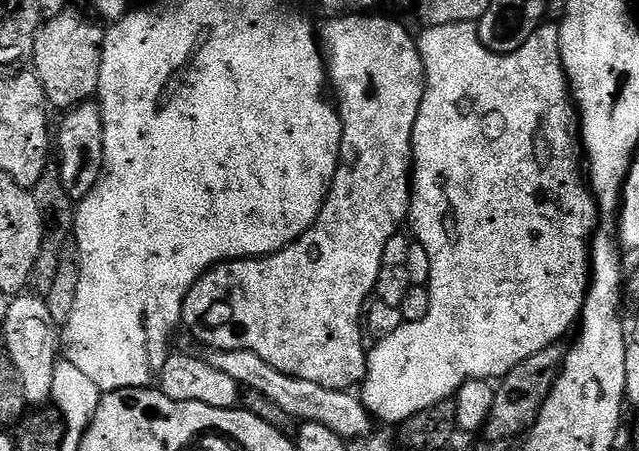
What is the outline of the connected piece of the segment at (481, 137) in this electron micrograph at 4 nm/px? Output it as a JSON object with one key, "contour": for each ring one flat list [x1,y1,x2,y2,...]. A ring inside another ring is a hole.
{"contour":[[451,22,450,24,442,24,441,26,428,26,425,29,424,35,419,35,418,45,420,48,420,59,424,65,424,99,420,105,418,112,418,120,414,124,414,136,412,137,412,204,410,207,410,227,411,233,414,235,415,241,422,248,426,248,426,256,430,256,430,280,428,281,428,295,430,296,430,312,426,316,426,320,421,322,405,322,403,326,398,328,398,332,391,334,389,338,381,338,375,343,376,347,367,351,368,355,368,371,364,373,362,383,362,401,368,409,369,415,377,423,393,422,399,424,413,418,418,412,422,412,426,408,430,408,439,402,447,402,459,390,463,382,468,382,472,378,483,378,485,380,500,380,505,374,509,374,518,364,522,364,530,356,534,356,538,352,542,352,542,348,559,343,560,337,567,332,568,329,577,325,578,319,581,317,584,309,584,298,588,294,590,285,590,239,597,233,596,218,598,219,598,203,589,187,586,185,586,166,580,163,582,160,582,139,580,136,580,123,578,121,578,110,574,105,573,95,570,93,568,79,564,72,562,64,562,56,560,55,560,28,559,25,542,24,534,32,534,36,530,36,530,40,526,40,526,44,522,44,522,48,513,54,492,54,486,47,480,43,480,31,476,22]]}

